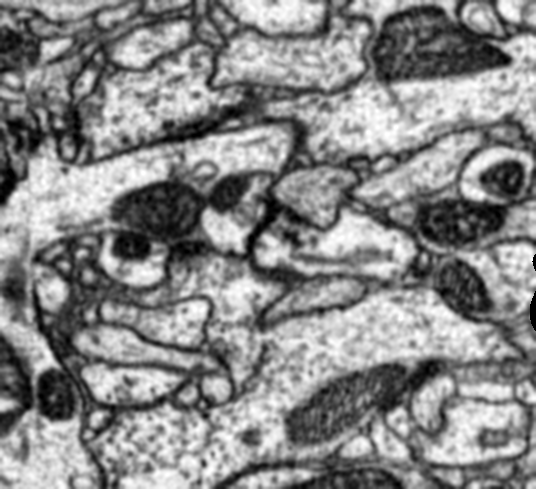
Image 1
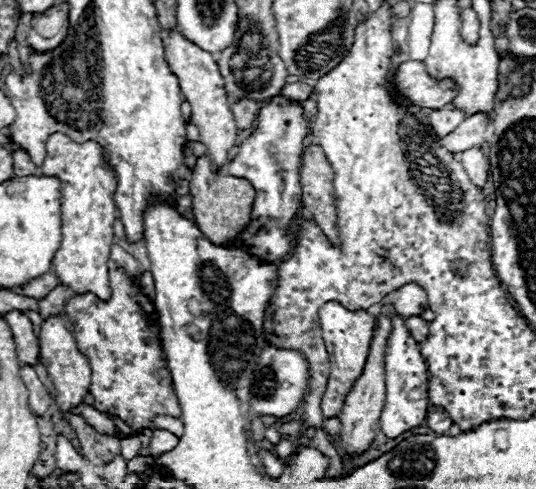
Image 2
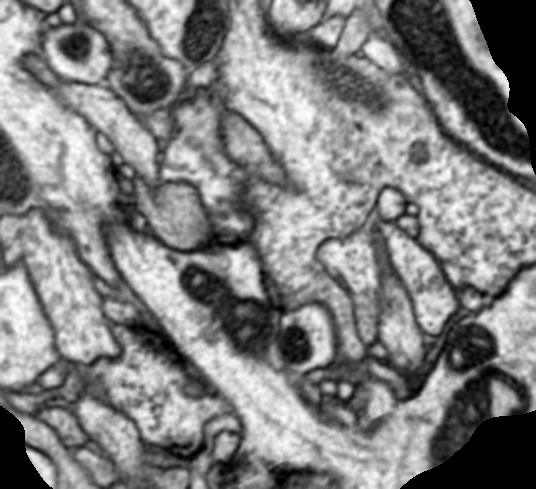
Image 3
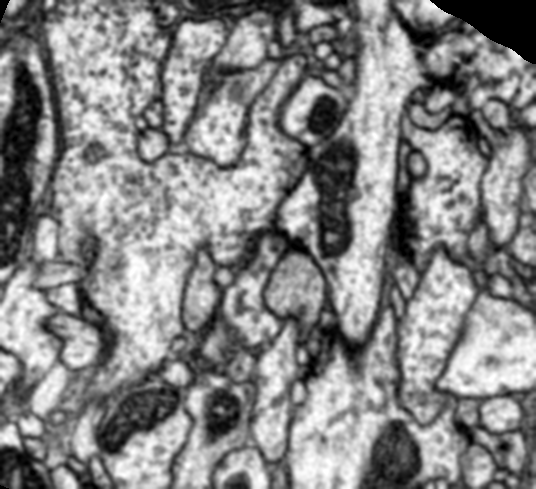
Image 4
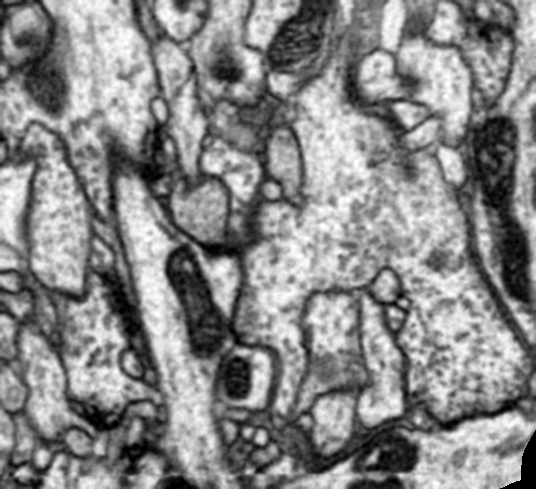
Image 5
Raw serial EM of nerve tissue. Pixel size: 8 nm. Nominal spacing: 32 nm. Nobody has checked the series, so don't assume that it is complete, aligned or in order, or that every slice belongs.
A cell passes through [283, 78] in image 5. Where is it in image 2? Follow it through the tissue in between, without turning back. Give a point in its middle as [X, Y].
[299, 92]

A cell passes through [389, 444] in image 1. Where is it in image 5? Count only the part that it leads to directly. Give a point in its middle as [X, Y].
[422, 137]

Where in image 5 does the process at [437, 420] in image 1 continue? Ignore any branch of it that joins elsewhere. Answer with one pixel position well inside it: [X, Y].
[375, 80]

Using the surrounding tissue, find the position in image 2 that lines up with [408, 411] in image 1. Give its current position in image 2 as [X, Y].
[439, 110]

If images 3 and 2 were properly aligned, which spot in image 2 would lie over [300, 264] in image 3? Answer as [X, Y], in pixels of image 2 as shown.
[303, 311]

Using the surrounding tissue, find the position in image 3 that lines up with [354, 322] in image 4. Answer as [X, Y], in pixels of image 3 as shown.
[120, 237]

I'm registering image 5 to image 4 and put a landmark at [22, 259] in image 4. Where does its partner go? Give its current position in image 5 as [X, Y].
[465, 133]

